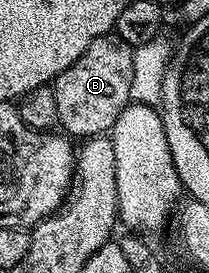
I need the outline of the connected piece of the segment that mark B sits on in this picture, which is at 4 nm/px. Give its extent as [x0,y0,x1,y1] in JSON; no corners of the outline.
[51,33,134,140]

